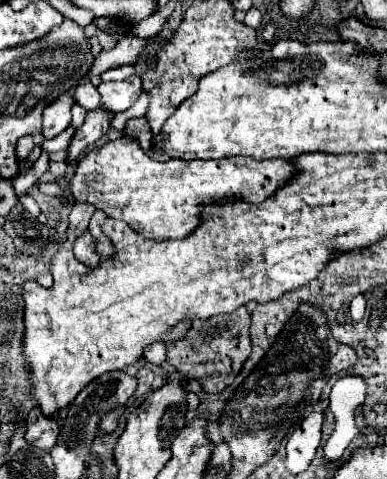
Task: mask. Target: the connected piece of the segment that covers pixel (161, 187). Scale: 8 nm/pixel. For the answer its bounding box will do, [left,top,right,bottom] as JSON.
[69,137,293,241]

